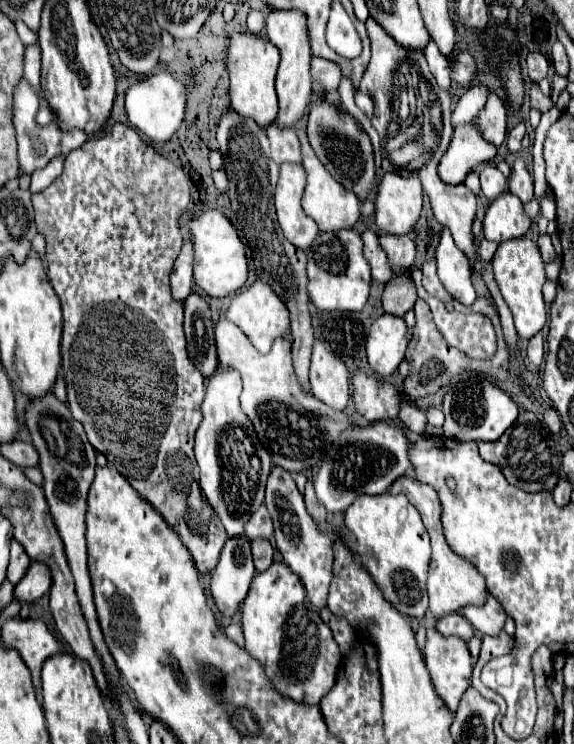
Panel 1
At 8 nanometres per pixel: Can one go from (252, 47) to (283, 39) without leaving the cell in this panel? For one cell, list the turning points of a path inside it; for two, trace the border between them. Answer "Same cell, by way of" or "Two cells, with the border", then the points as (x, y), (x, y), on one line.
Two cells, with the border (267, 39), (280, 50), (281, 55), (280, 66), (276, 75), (279, 113), (275, 124)

